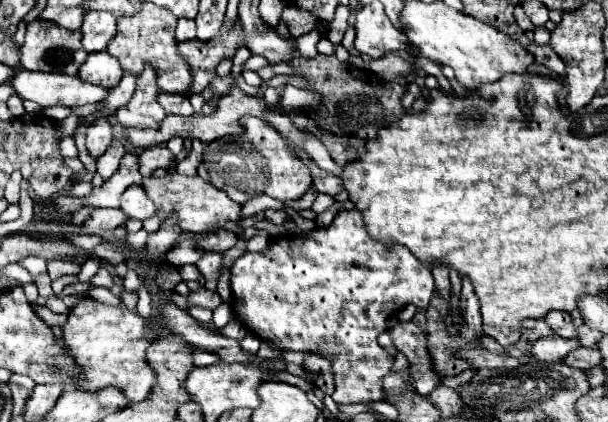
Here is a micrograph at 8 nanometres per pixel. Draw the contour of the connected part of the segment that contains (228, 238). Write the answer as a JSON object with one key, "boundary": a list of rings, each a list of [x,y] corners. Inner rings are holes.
{"boundary":[[[216,229],[216,233],[208,233],[208,237],[196,237],[196,247],[200,251],[214,251],[214,253],[224,253],[232,245],[236,245],[238,235],[226,229]]]}

